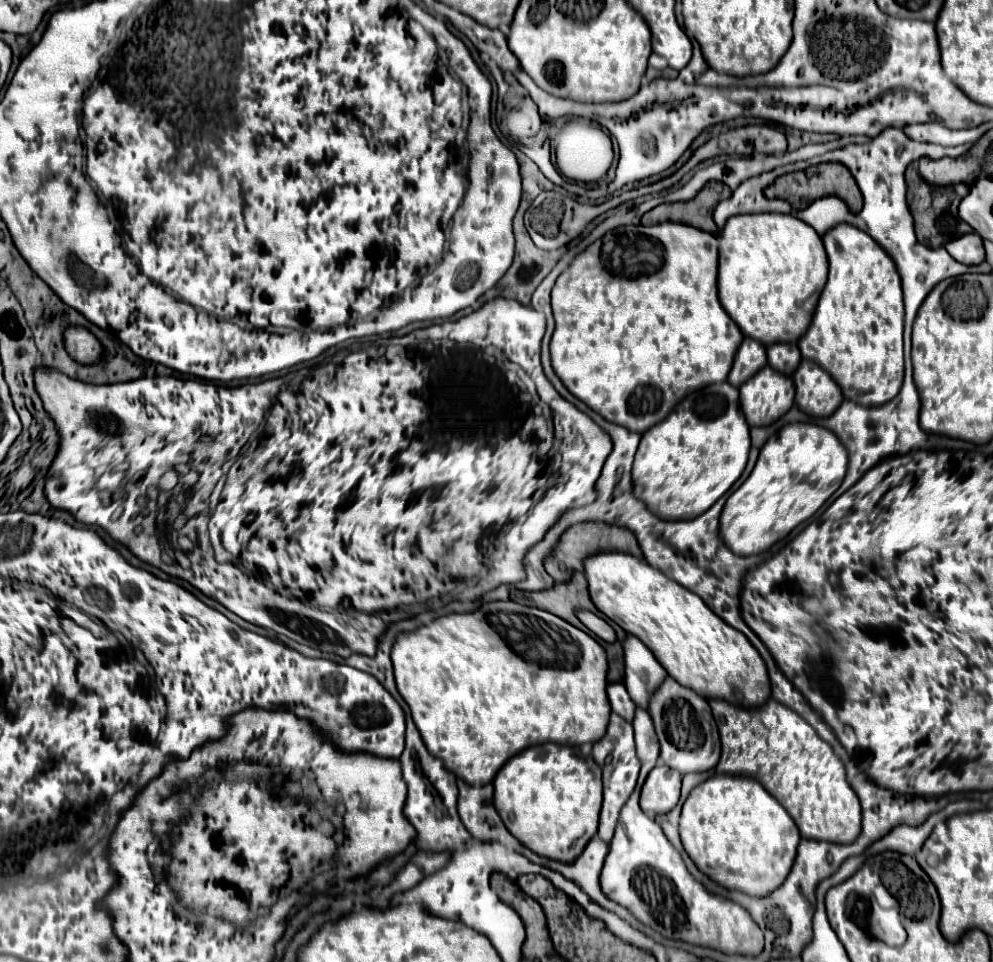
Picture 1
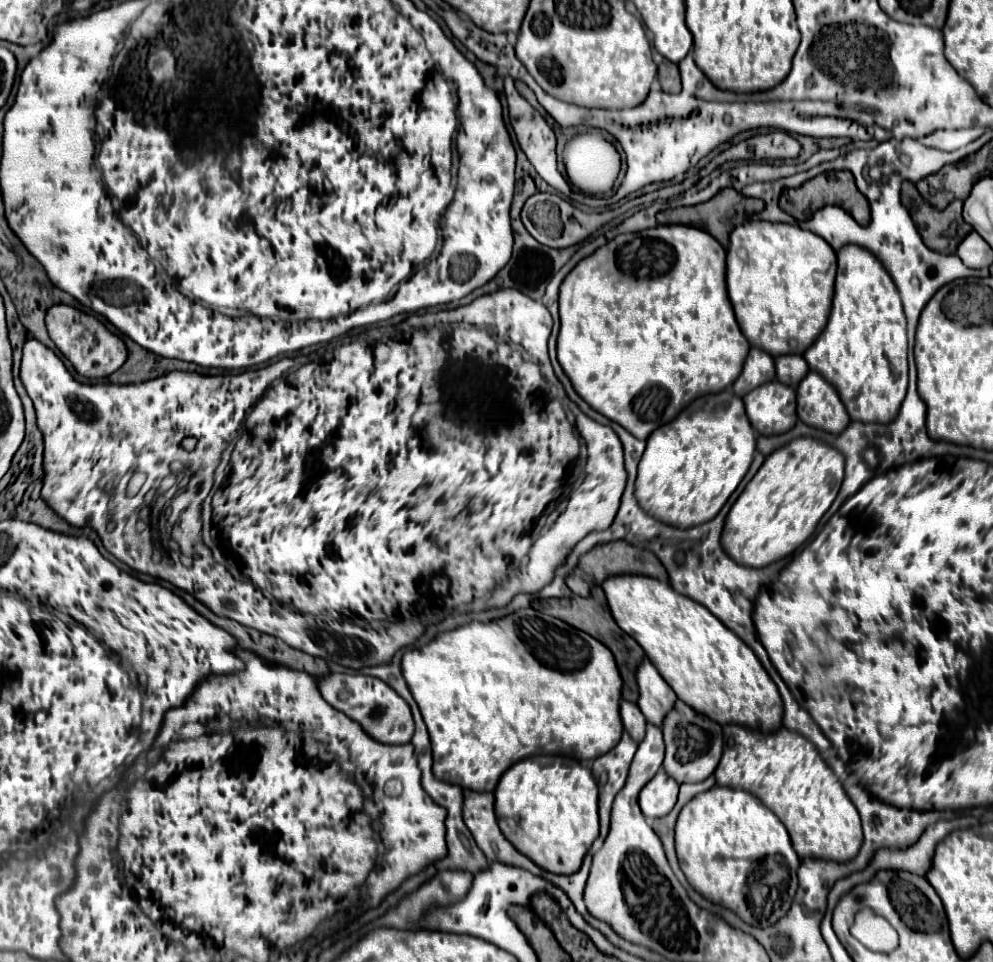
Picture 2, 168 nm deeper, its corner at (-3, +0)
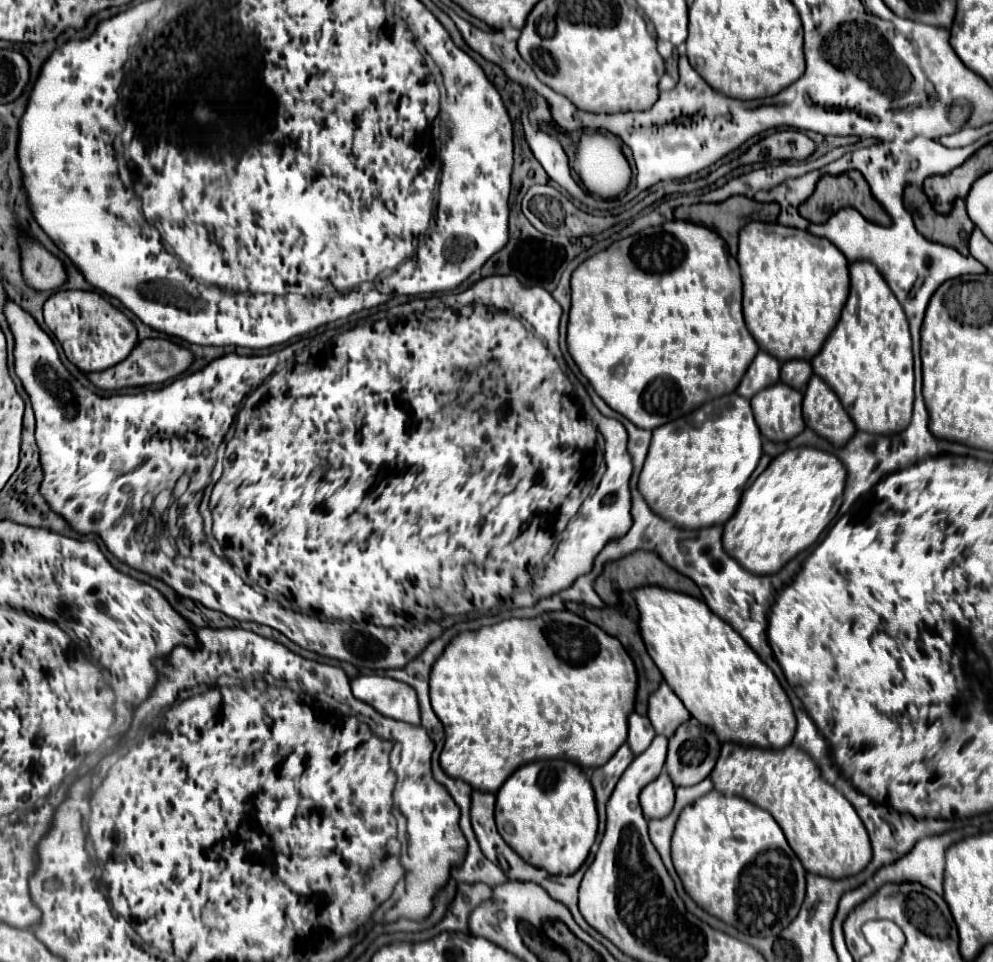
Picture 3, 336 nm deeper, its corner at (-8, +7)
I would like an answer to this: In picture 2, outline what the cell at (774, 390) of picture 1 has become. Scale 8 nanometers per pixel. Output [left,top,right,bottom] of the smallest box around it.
[743,380,795,434]

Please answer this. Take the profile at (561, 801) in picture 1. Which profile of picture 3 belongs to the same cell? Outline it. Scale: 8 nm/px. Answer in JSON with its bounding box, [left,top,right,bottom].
[496,759,598,875]

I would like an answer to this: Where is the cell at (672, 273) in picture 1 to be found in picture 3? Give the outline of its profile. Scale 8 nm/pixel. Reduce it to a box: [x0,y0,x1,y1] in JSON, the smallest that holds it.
[568,221,758,429]

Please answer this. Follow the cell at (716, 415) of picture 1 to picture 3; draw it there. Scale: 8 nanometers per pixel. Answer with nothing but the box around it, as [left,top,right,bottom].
[638,393,762,529]

